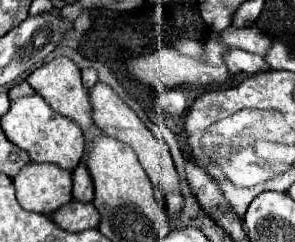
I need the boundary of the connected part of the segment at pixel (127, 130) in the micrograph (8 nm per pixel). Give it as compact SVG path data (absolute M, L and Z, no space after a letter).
M97 82L95 88L89 92L89 98L91 98L91 104L93 104L93 120L95 120L95 126L105 134L105 136L111 136L111 138L117 138L119 142L125 142L129 144L141 166L145 168L145 172L149 174L153 186L157 190L163 190L163 192L179 192L179 174L175 170L175 164L171 160L171 154L169 154L169 146L159 140L141 120L139 116L103 82Z

